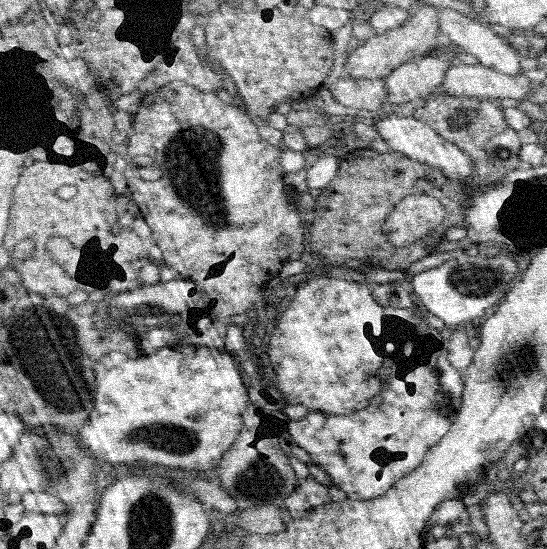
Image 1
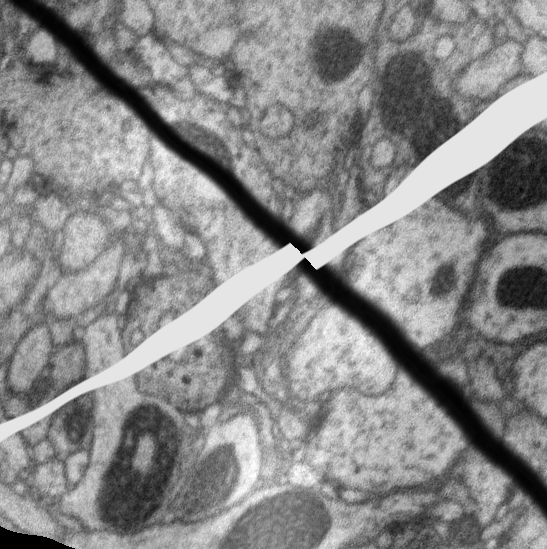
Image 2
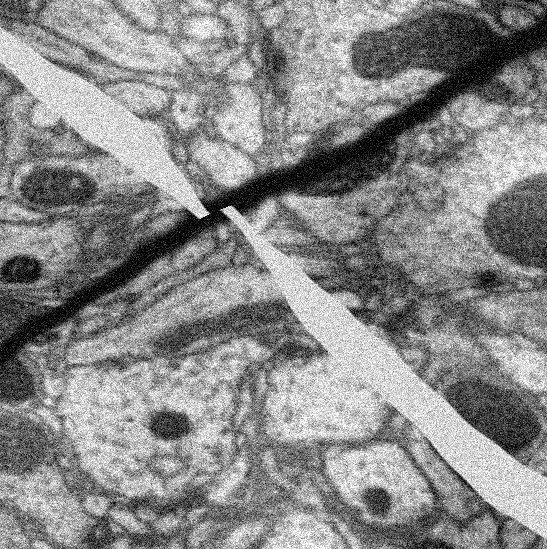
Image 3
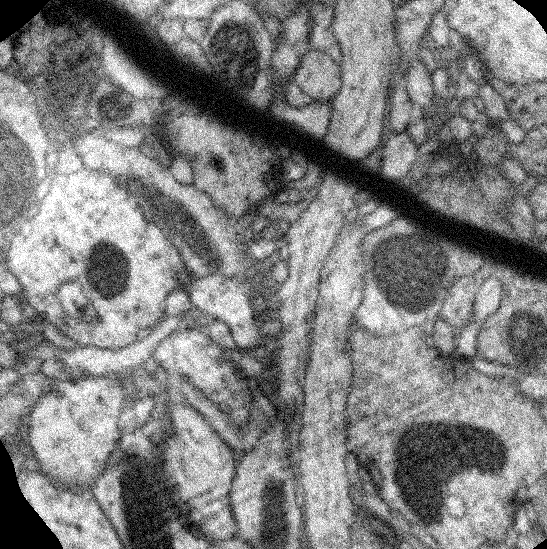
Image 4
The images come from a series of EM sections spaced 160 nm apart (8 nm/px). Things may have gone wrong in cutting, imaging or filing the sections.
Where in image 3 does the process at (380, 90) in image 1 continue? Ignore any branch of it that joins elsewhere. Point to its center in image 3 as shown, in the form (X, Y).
(240, 118)

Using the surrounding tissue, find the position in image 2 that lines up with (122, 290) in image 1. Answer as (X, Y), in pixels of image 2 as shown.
(322, 154)

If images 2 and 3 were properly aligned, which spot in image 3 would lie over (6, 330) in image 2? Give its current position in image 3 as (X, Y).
(129, 56)

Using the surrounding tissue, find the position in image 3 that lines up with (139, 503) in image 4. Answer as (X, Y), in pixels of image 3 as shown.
(377, 530)

